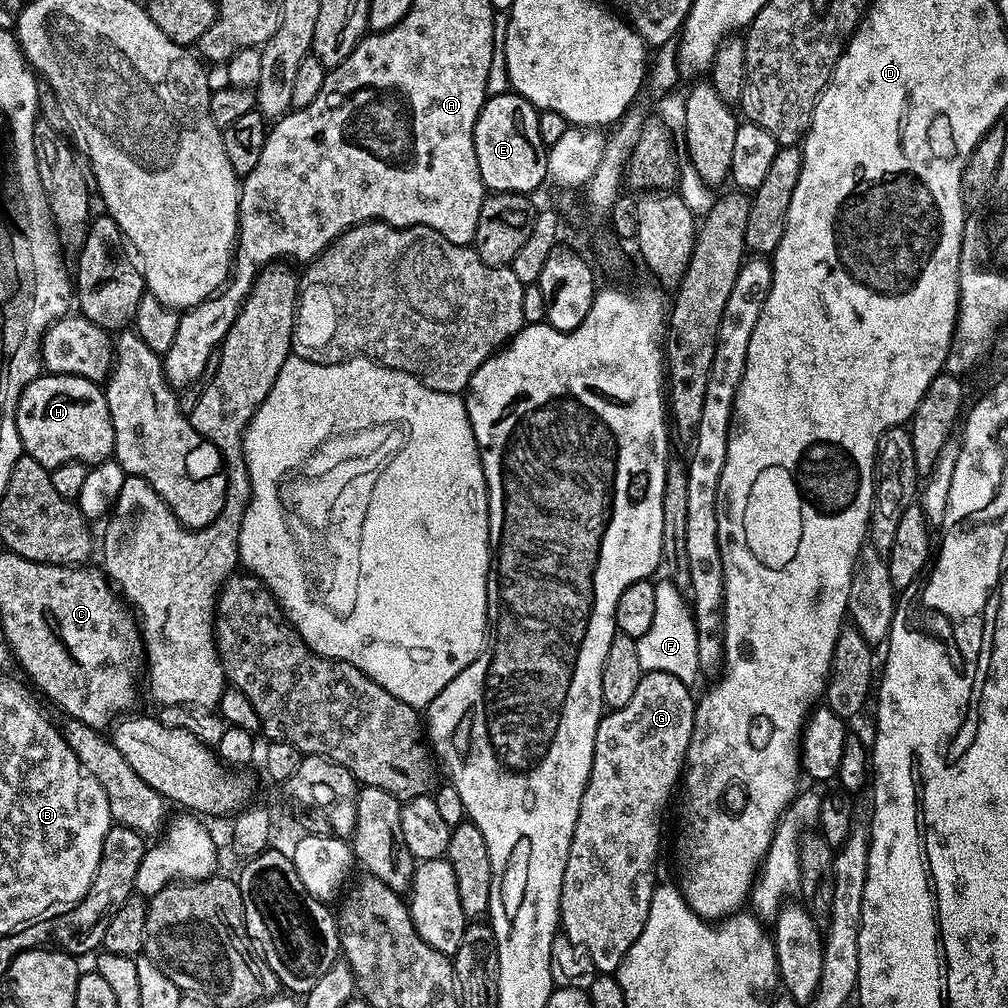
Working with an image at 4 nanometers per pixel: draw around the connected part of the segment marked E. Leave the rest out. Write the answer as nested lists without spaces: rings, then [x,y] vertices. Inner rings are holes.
[[[513,92],[489,97],[475,124],[475,153],[487,191],[533,195],[549,179],[547,149],[542,142],[539,109]]]

